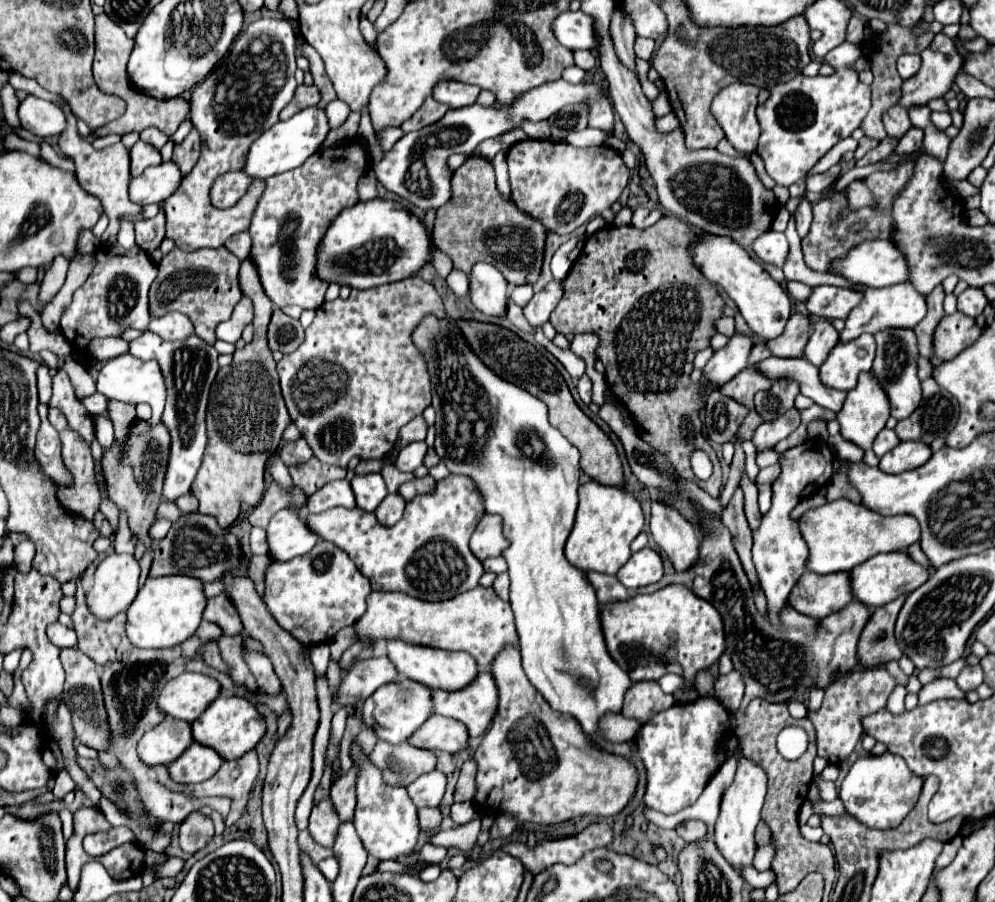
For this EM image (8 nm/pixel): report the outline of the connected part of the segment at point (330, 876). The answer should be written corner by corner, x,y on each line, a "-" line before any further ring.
335,856
321,860
317,866
319,866
319,870
323,872
323,876
325,876
329,882
333,882
333,880
337,878
337,874
339,874
339,862
337,862

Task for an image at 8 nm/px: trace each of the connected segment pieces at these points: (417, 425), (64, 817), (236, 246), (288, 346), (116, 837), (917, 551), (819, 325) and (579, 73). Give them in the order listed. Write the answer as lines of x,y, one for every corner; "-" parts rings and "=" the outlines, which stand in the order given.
422,415
416,416
403,426
395,443
395,449
399,452
402,448
414,441
423,441
427,435
427,424
=
63,808
59,812
59,816
61,816
61,822
63,822
63,836
69,838
73,834
73,812
67,810
67,808
=
249,232
235,234
233,238
229,238
229,242
225,242
225,248
229,252
233,252
239,260
245,260
249,256
249,250
251,250
251,236
249,236
=
279,308
273,310
273,318
267,334
271,350
281,350
283,354
289,354
303,342
303,336
305,336
305,330
301,328
299,320
285,316
=
119,826
119,828
111,828
107,832
95,832
95,834
89,834
87,840
83,840
83,846
85,846
85,852
93,858
97,856
103,856
105,852
125,844
125,842
133,842
135,836
131,830
=
915,542
915,544
911,544
907,550
905,550
907,554
909,554
909,558
913,558
915,562
919,562
921,566
925,566
925,568
929,568
929,570
933,570
933,566
929,564
929,560
925,558
925,554
921,552
921,546
919,546
919,542
=
817,318
815,326
813,326
813,334
811,334
807,348
805,348
805,358
811,364
821,366
837,342
839,342
839,332
831,324
831,320
829,318
=
567,66
565,70
563,70
563,76
561,76
563,80
567,80
567,82
571,82
571,84
579,84
579,82
583,82
583,78
585,78
585,70
581,70
581,68
577,68
577,66

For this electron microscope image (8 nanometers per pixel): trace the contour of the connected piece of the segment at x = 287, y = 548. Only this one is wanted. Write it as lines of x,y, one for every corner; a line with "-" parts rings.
279,510
271,518
265,532
267,532
267,548
269,548
267,554
273,562
287,562
295,556
303,556
319,540
305,526
305,522
289,510

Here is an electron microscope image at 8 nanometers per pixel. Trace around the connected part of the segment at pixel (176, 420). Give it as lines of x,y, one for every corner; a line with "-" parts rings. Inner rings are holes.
145,332
141,338
129,342
129,354
139,360
157,360
167,386
167,402
161,416
161,422
167,426
171,436
169,450
169,466
163,484
163,496
167,500
177,500
179,496
191,490
191,482
201,466
203,450
207,446
207,430
205,430
205,412
209,390
219,370
217,350
205,340
191,334
183,342
165,342
153,332

